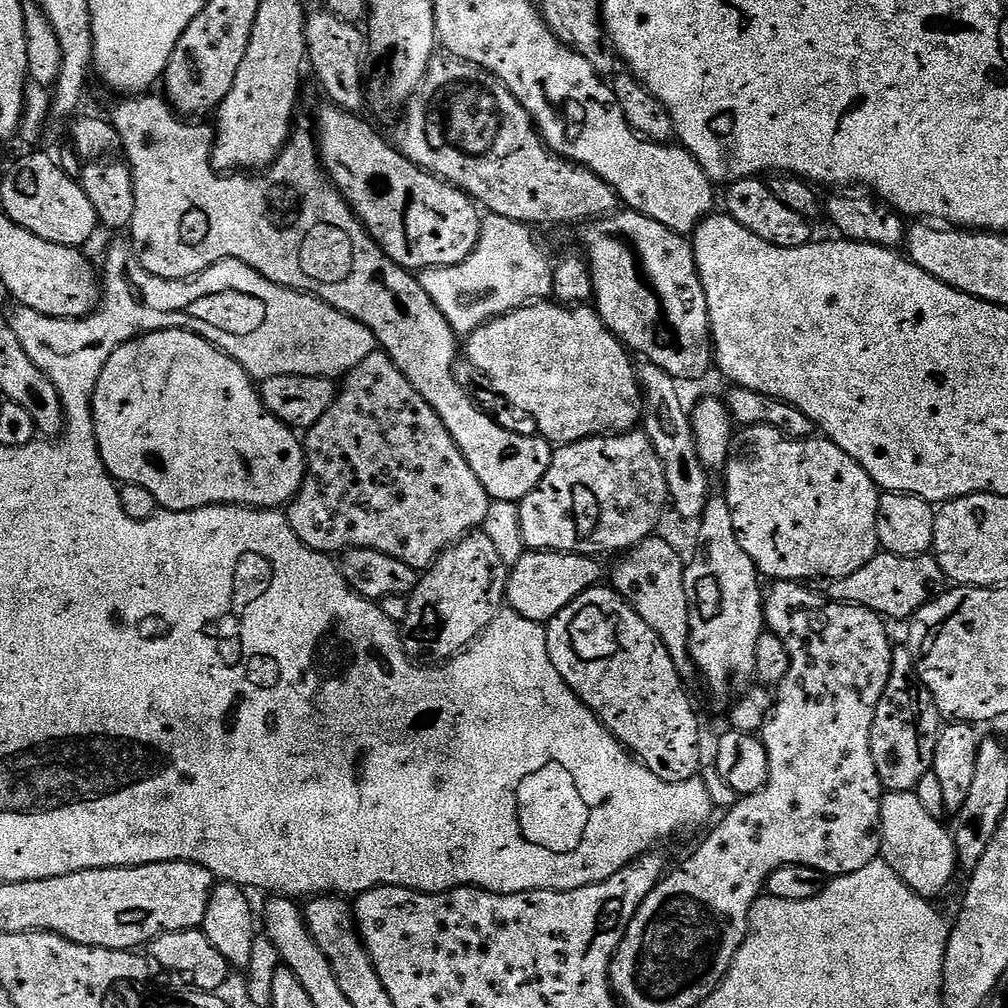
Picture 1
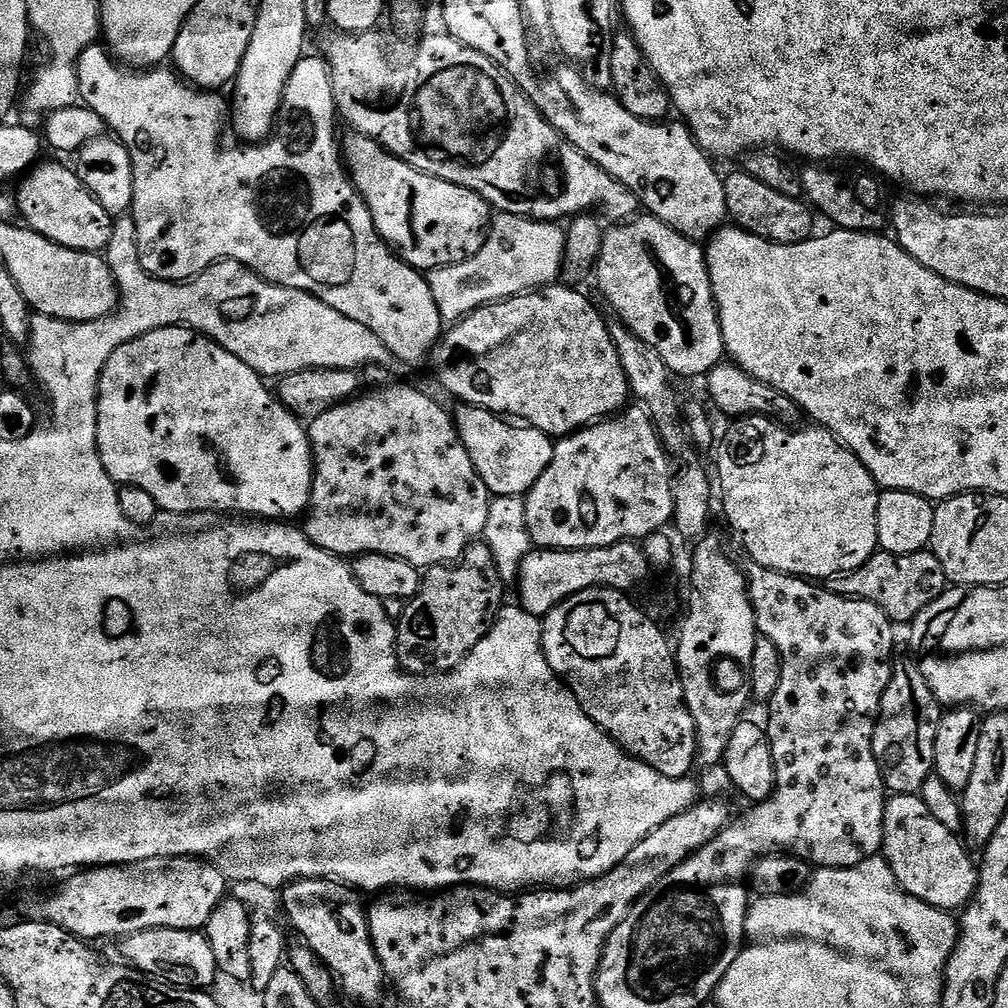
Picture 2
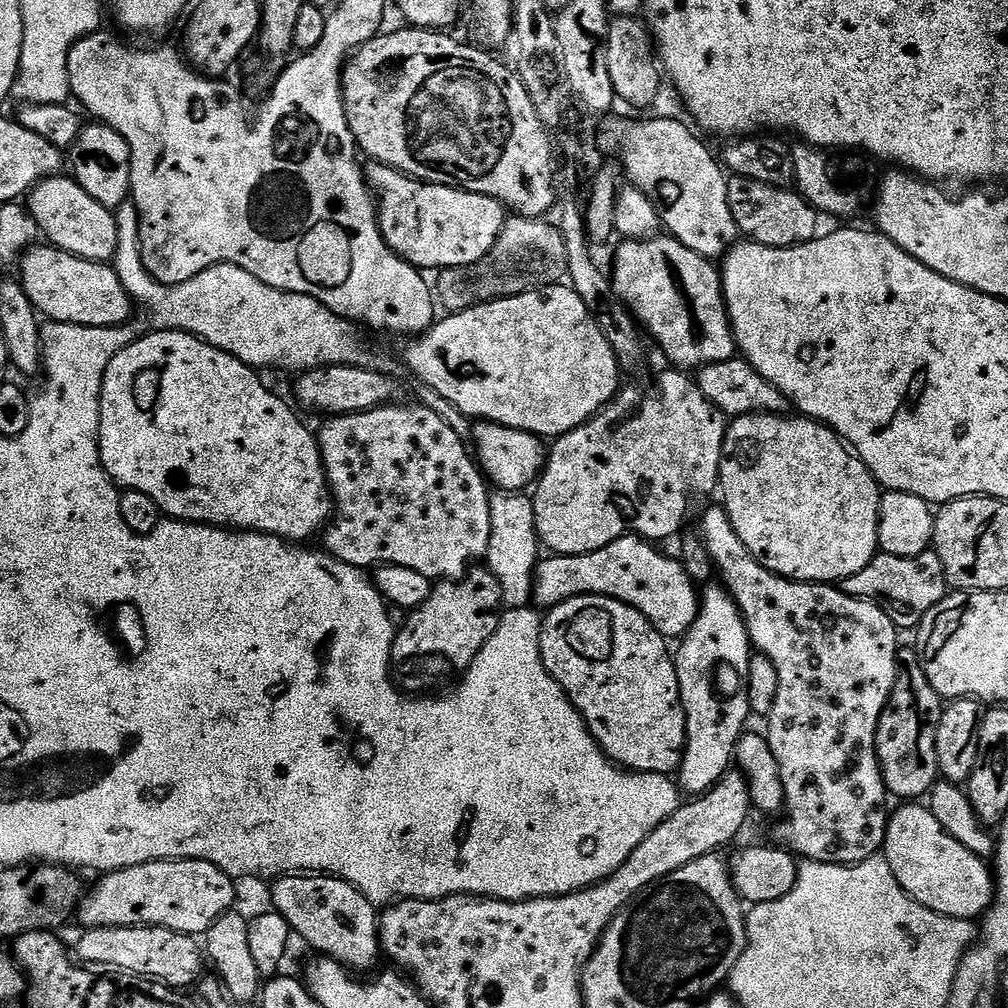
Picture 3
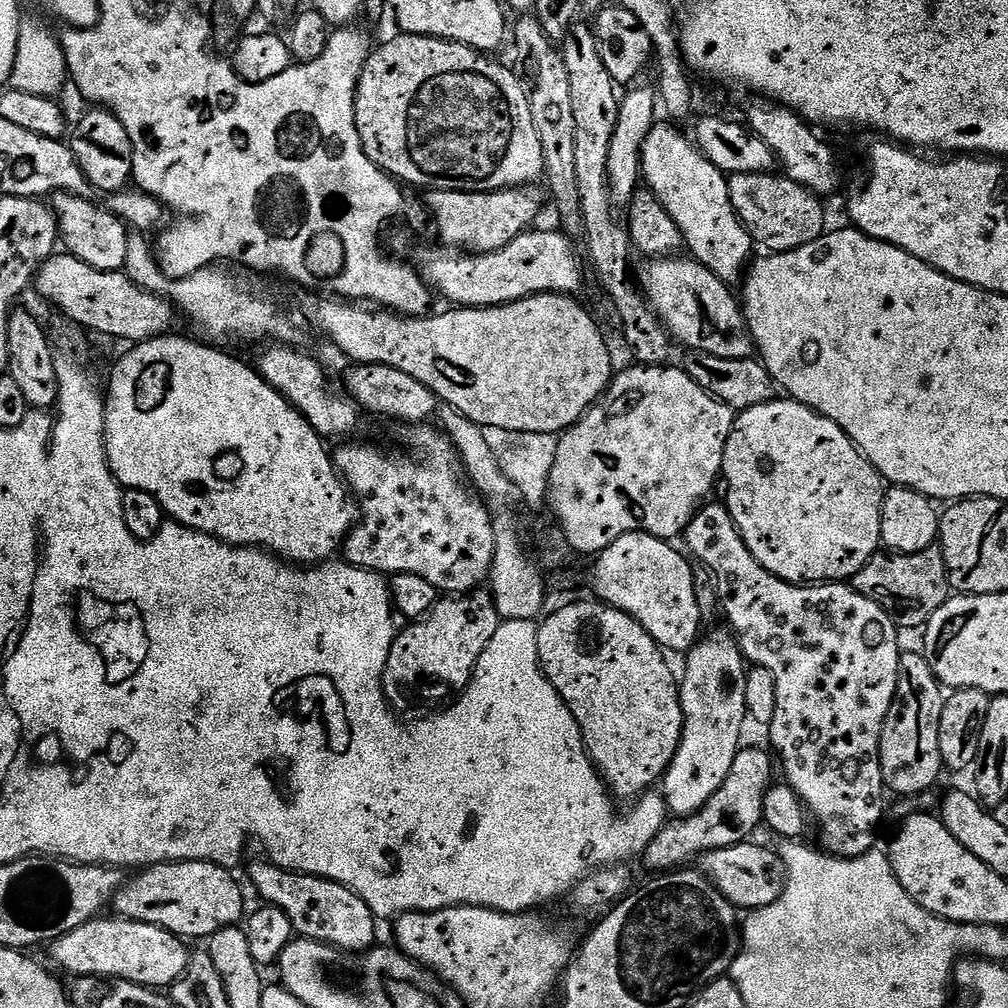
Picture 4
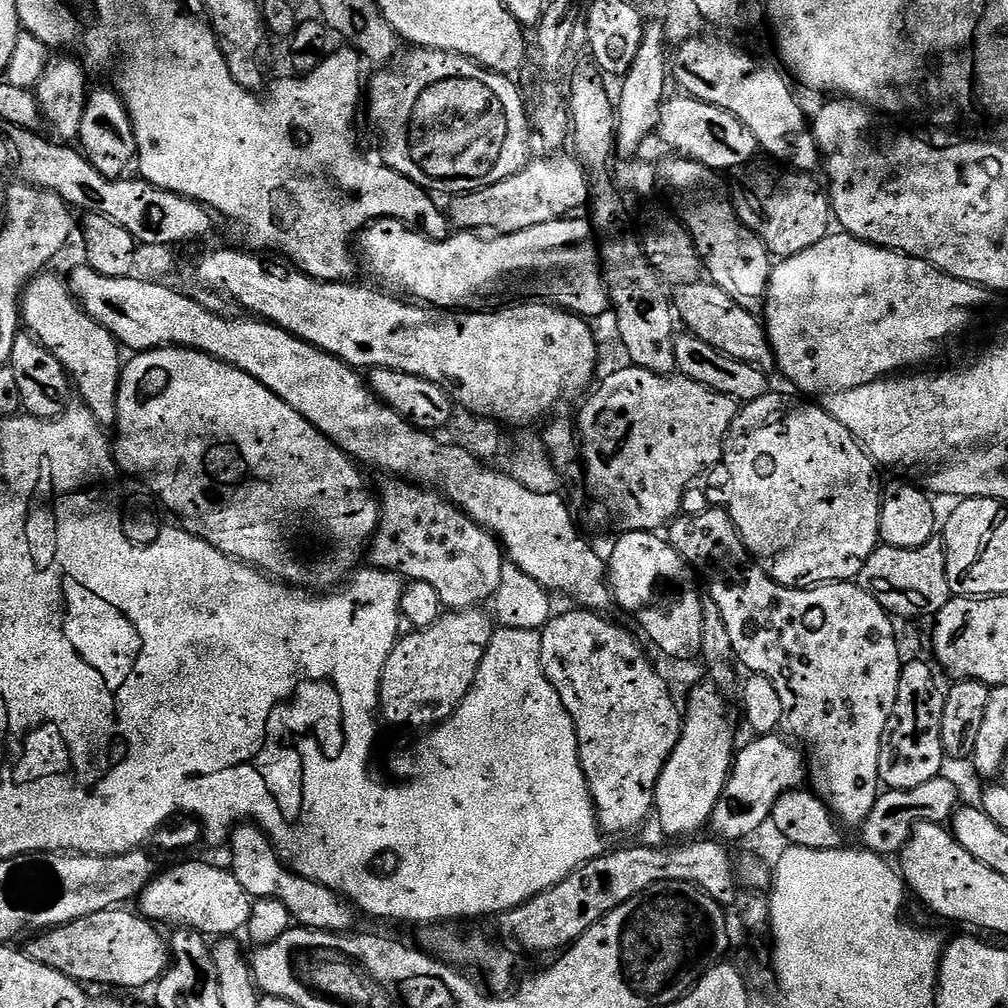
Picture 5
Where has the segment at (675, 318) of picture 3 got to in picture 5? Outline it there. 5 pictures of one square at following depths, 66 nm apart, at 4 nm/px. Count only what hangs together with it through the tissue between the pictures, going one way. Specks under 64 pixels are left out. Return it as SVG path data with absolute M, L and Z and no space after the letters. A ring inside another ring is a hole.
M711 282L680 284L674 292L674 308L689 333L714 346L724 356L760 368L765 374L777 371L776 356L768 341L768 329L759 315L747 312L730 294L722 294ZM677 291L677 292L676 292Z

